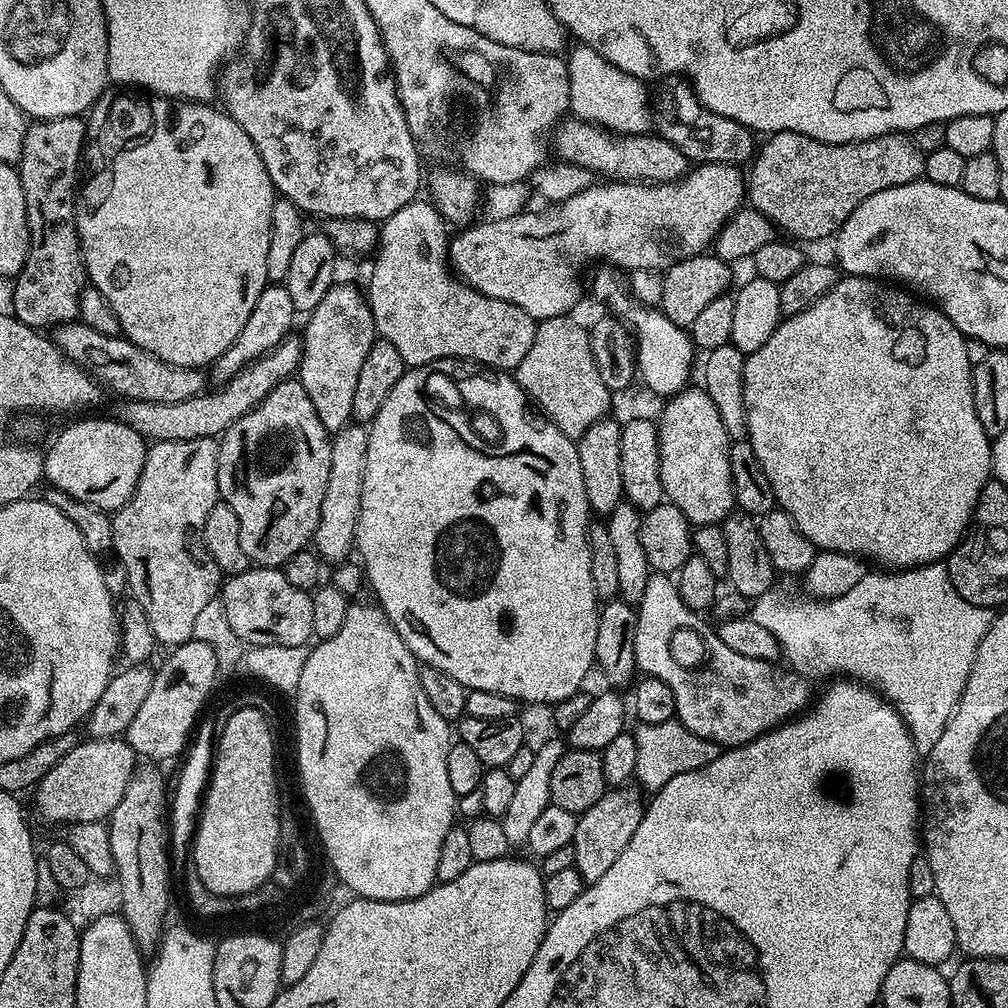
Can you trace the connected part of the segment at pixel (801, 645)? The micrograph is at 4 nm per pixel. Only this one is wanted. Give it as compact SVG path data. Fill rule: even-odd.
M943 563L918 564L903 570L872 571L864 575L858 586L833 600L817 602L804 598L801 604L788 604L782 593L764 592L751 601L750 619L774 634L780 643L783 659L792 671L805 678L810 675L832 678L843 674L883 696L904 719L917 753L927 754L934 750L934 742L942 738L942 730L946 730L950 722L970 678L980 639L992 625L994 612L991 608L974 606L958 595Z

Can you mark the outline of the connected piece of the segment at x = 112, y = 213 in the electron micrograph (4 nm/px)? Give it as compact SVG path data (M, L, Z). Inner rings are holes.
M108 94L99 96L86 116L83 155L86 157L86 172L87 176L89 172L89 176L88 181L86 181L86 176L78 192L76 229L80 239L80 258L84 265L87 283L91 287L98 289L102 294L102 298L106 298L106 302L110 302L110 310L114 310L114 314L118 314L118 322L120 323L123 339L129 340L131 344L146 350L150 354L154 354L167 364L182 366L183 368L203 369L205 366L215 364L216 359L232 345L234 338L238 338L238 334L242 334L242 326L246 326L246 318L250 318L250 310L254 310L254 302L258 302L258 294L262 294L262 290L268 287L270 283L266 274L266 254L270 251L270 214L272 213L274 202L278 199L278 193L272 186L270 174L266 170L266 166L250 138L250 134L246 134L246 130L242 130L242 126L238 126L238 122L234 122L234 118L229 116L227 111L220 109L219 112L218 109L211 108L213 105L208 102L173 102L168 98L152 98L149 104L139 104L136 100L123 100L120 96L116 96L111 100L110 96Z

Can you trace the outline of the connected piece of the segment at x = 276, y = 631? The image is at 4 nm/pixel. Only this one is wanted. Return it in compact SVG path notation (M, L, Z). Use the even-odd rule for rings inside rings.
M249 566L242 574L227 577L222 584L222 599L226 610L226 619L230 622L230 630L243 640L245 645L302 646L313 639L312 597L309 593L298 590L298 586L286 582L280 568Z

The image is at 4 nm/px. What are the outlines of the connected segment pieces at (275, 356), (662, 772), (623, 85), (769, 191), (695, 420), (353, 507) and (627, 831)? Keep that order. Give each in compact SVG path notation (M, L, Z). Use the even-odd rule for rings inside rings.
M289 338L272 348L265 356L259 356L245 366L236 377L227 384L217 387L217 392L205 390L199 396L186 398L186 402L142 402L141 400L125 401L122 404L119 419L130 425L145 441L155 442L190 442L194 438L219 438L224 431L238 418L242 418L254 406L289 378L297 375L300 367L299 339Z
M676 718L657 724L637 723L635 727L634 739L638 762L634 780L641 789L649 788L649 793L652 794L662 786L666 786L670 778L683 772L704 768L710 762L714 762L714 758L718 758L722 751L721 745L715 744L713 740L695 736Z
M576 46L576 49L570 52L566 56L570 78L569 109L576 114L592 112L591 123L612 134L639 136L647 133L650 128L650 104L648 108L648 96L644 93L645 85L635 76L618 70L618 66L611 64L593 48Z
M774 132L755 153L751 161L752 173L746 176L746 196L751 207L758 209L766 219L780 228L785 237L796 242L824 240L835 237L850 214L870 194L886 190L890 186L902 186L906 182L921 179L925 153L914 146L911 135L902 132L887 132L872 140L855 140L853 144L827 144L797 132Z
M685 386L663 401L664 409L656 424L662 486L665 497L686 514L689 524L723 525L736 503L728 457L730 433L703 387L692 387Z
M349 422L342 431L331 437L331 442L330 478L326 478L326 494L322 494L322 510L314 537L314 551L321 560L337 566L347 561L354 552L362 502L362 482L366 470L368 428L360 422Z
M632 786L609 787L602 794L602 798L598 798L594 806L590 806L590 810L577 815L576 829L572 839L574 867L576 873L585 882L602 878L602 874L606 874L606 870L614 866L618 854L626 850L630 838L634 838L634 830L638 830L638 822L642 822L642 814L646 807L645 801L643 799L640 801L639 794L641 795Z

